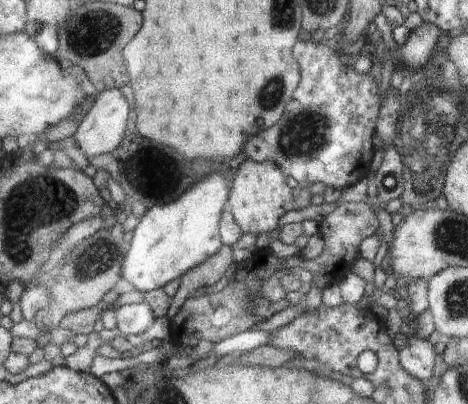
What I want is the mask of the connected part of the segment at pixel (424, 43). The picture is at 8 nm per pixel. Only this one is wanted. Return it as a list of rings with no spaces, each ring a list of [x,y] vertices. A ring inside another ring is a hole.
[[[424,22],[416,32],[410,32],[408,40],[398,48],[401,62],[408,67],[424,66],[430,60],[441,34],[443,30],[438,26]]]

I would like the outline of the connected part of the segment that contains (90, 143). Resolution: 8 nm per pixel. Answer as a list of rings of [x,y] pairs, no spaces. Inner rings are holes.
[[[120,88],[110,90],[110,92],[98,93],[96,102],[82,119],[81,125],[74,134],[77,146],[83,150],[87,157],[114,152],[122,144],[122,140],[126,138],[126,128],[128,128],[128,122],[130,122],[130,114],[132,114],[130,102]]]

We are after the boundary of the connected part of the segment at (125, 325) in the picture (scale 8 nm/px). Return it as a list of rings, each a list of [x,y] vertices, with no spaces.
[[[145,300],[142,303],[119,306],[113,311],[113,316],[117,319],[118,327],[127,336],[152,330],[152,324],[158,321],[154,308]]]

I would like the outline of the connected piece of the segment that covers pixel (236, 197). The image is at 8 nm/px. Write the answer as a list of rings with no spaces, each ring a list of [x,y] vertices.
[[[248,160],[246,164],[242,164],[236,176],[236,186],[232,190],[230,203],[244,234],[254,234],[257,237],[261,233],[271,233],[278,226],[280,216],[286,214],[288,210],[293,210],[294,192],[288,186],[284,175],[283,169],[270,160],[260,164]]]

